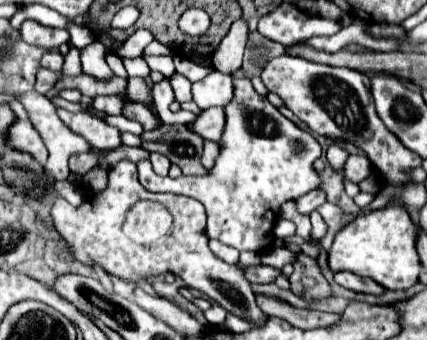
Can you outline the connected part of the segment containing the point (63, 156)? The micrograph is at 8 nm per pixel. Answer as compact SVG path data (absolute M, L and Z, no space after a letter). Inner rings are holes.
M39 92L19 94L19 100L23 102L23 106L29 114L29 120L39 130L39 134L49 150L49 160L47 160L45 168L49 172L53 172L53 176L57 180L67 180L69 156L79 154L79 152L91 152L93 146L83 136L79 138L73 130L69 130L65 124L61 124L59 116L53 112L53 104Z

